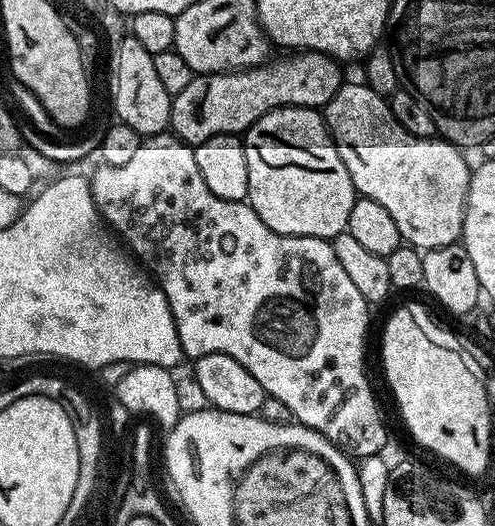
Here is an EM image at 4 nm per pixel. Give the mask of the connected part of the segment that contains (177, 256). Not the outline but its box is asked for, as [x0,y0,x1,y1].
[89,137,386,461]

